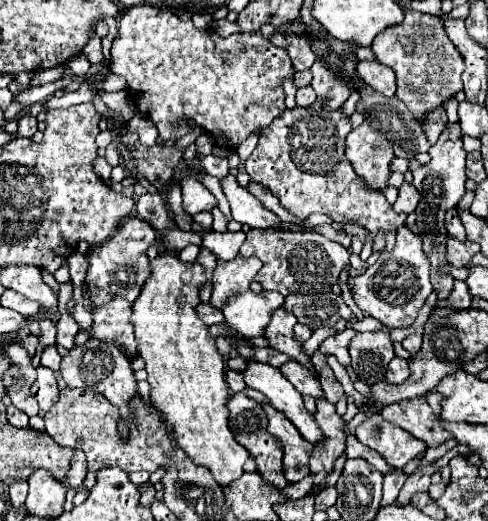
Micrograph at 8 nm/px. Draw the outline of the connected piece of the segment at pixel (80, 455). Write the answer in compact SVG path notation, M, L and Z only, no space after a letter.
M75 451L73 455L73 461L71 461L71 469L69 469L69 475L65 479L65 485L67 487L81 487L83 481L85 481L85 475L87 475L87 467L85 467L85 453L83 451Z

